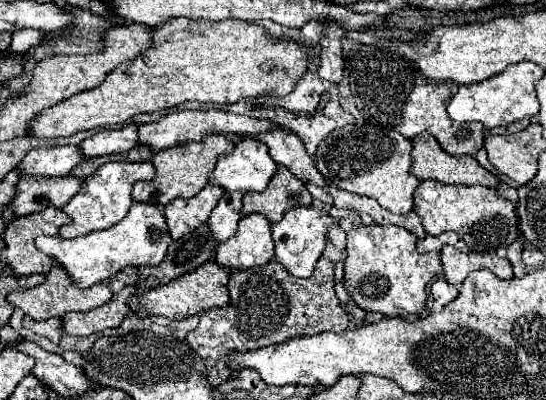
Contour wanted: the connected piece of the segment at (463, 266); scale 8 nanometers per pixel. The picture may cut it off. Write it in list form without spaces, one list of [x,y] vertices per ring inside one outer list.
[[[444,245],[442,251],[442,267],[446,281],[460,287],[468,273],[476,269],[490,269],[500,279],[512,279],[512,267],[508,259],[500,259],[494,253],[462,253],[452,245]]]

